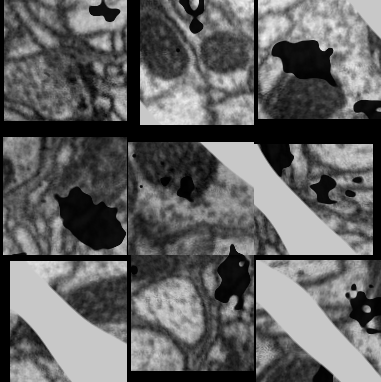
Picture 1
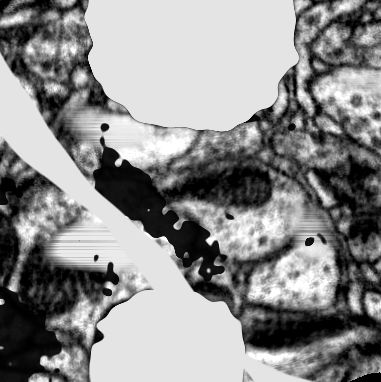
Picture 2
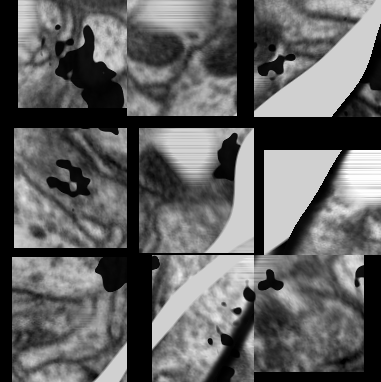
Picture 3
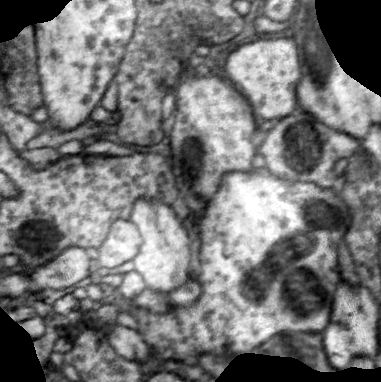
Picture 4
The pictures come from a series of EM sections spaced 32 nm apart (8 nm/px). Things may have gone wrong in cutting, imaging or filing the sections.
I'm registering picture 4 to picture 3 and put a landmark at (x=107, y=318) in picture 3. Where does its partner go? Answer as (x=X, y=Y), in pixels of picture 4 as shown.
(x=41, y=134)

